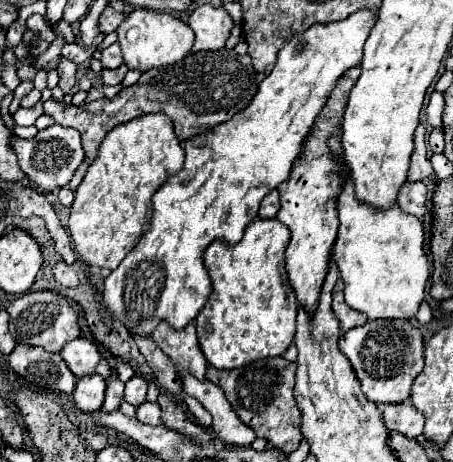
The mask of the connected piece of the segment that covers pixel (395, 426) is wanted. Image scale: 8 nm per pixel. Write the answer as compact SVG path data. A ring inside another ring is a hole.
M412 402L382 406L382 418L388 430L400 432L412 440L416 440L424 430L424 416L414 408Z

